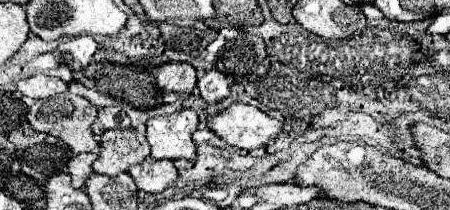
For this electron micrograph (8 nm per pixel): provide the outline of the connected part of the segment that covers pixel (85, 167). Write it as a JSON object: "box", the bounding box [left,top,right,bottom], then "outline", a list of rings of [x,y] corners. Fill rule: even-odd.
{"box":[67,152,97,188],"outline":[[[91,152],[91,154],[77,154],[69,160],[67,164],[67,172],[71,176],[71,186],[73,188],[83,188],[85,186],[85,180],[87,176],[93,172],[91,170],[91,164],[97,160],[97,156]]]}

